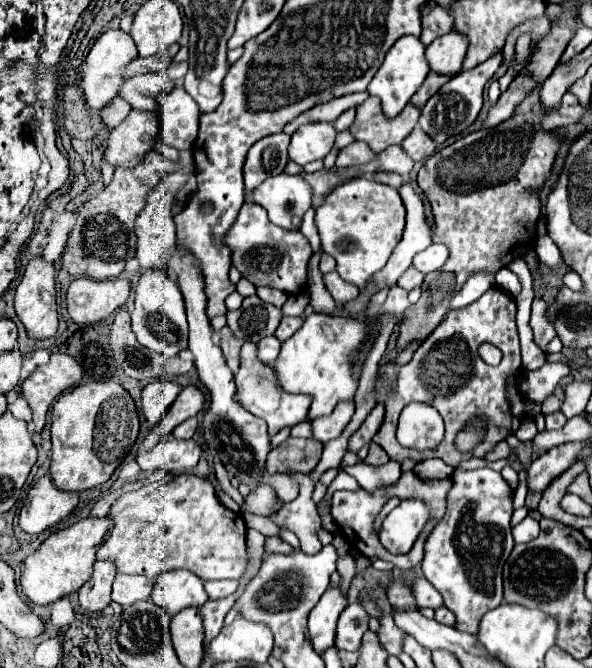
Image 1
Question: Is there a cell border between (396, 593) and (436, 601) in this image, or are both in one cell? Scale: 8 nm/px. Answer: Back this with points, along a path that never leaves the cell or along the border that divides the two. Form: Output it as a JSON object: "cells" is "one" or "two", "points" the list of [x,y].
{"cells":"two","points":[[410,585],[410,588],[414,593],[415,601],[418,608]]}

